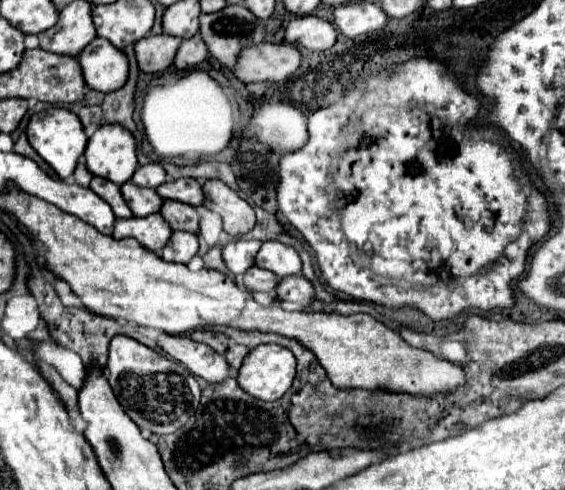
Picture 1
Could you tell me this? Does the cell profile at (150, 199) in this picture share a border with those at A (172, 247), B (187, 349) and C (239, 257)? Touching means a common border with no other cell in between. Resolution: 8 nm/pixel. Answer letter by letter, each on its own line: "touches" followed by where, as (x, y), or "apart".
A: apart
B: apart
C: apart

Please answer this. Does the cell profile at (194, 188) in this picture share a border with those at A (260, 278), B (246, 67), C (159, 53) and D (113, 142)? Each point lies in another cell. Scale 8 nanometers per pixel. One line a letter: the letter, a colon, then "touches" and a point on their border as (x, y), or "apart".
A: apart
B: apart
C: apart
D: apart

